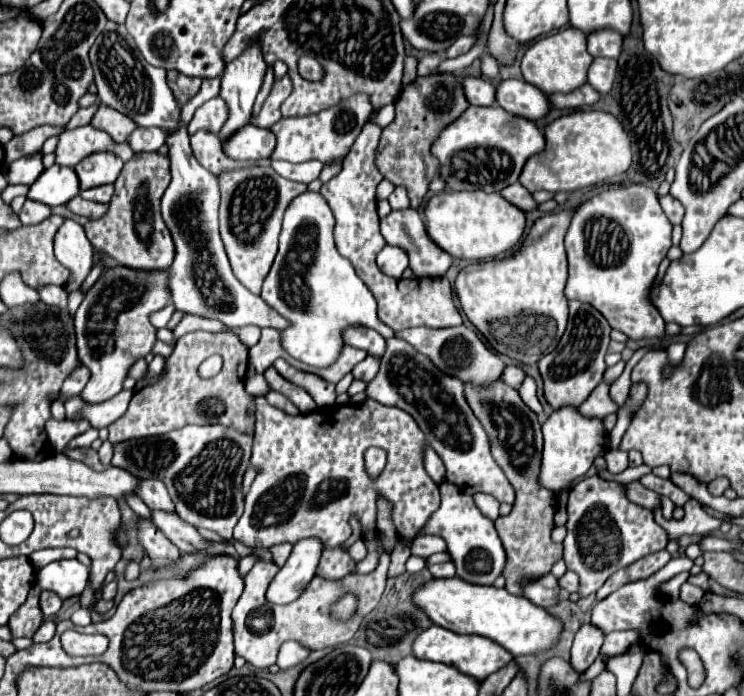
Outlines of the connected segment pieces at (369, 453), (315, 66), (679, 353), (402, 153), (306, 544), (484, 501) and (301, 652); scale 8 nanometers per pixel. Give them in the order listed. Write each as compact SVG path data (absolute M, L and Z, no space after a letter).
M371 447L365 451L365 471L371 479L377 479L377 475L383 471L385 457L387 457L385 451L377 449L377 447Z
M301 57L299 59L299 73L307 81L321 81L325 77L325 69L313 57Z
M682 342L671 343L671 345L669 345L666 348L666 352L670 362L673 365L679 365L685 354L685 343Z
M451 73L417 77L403 89L401 97L397 99L395 121L383 129L381 143L377 149L379 171L393 185L403 185L407 189L411 207L421 205L429 189L429 181L439 173L439 163L435 161L435 157L431 157L431 141L435 141L443 125L455 121L455 117L459 117L463 109L469 107L467 99L463 97L463 91L459 89L459 81L461 77Z
M315 539L295 543L287 563L273 577L265 593L267 601L275 605L293 603L305 591L309 581L315 577L321 551L323 551L323 545L319 545L319 541Z
M475 493L473 495L477 507L483 511L483 515L491 521L495 521L499 517L499 501L491 495L485 495L485 493Z
M287 641L287 643L283 643L281 649L279 649L277 665L279 665L281 669L287 669L287 667L291 667L291 665L303 663L309 653L311 653L311 651L305 649L303 645L299 645L297 641L295 641L295 643L293 643L293 641Z

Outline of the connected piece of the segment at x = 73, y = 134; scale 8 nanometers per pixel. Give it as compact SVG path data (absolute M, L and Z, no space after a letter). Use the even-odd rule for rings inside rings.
M83 125L75 129L67 129L59 135L57 149L55 149L55 163L65 167L75 167L83 157L91 155L93 151L113 149L125 163L135 155L129 145L115 145L107 133L95 129L93 125Z

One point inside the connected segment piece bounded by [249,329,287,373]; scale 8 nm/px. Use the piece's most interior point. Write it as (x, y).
(263, 355)

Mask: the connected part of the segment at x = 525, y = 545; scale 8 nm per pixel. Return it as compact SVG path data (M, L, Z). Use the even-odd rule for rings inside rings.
M497 381L489 389L475 389L471 385L465 385L465 397L475 417L481 421L489 435L495 461L501 465L503 473L507 475L509 483L517 493L511 515L499 517L495 521L495 529L507 551L507 565L503 571L503 577L507 581L505 589L513 595L523 595L521 583L547 575L551 567L561 559L563 551L561 543L551 541L551 531L555 527L553 515L557 509L557 495L539 483L539 467L543 453L541 425L537 421L537 415L523 403L519 393L503 381Z

